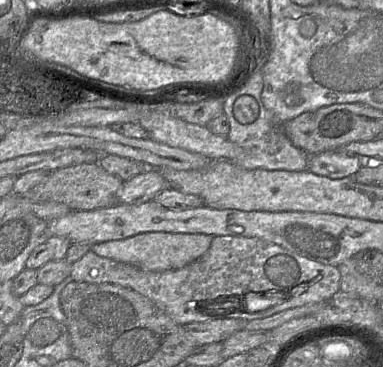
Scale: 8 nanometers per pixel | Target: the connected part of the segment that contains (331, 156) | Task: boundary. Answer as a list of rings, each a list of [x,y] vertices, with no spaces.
[[[324,152],[309,157],[308,170],[330,179],[342,179],[353,176],[361,167],[357,157],[338,152]]]

